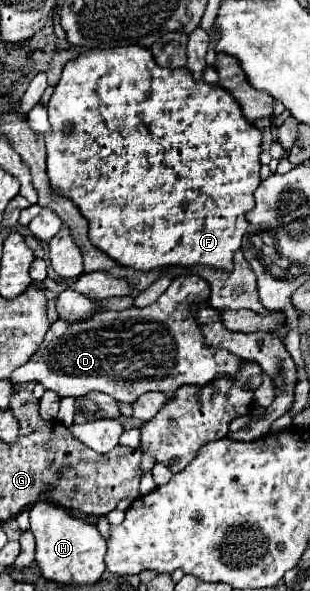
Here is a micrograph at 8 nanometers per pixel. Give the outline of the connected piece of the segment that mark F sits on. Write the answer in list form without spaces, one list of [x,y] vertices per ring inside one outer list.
[[[127,46],[127,48],[95,48],[79,58],[65,64],[59,84],[47,104],[49,122],[53,132],[45,136],[47,146],[47,174],[51,186],[63,196],[71,196],[75,206],[89,222],[89,240],[117,264],[135,270],[153,270],[161,266],[211,266],[217,270],[233,270],[233,256],[241,248],[243,234],[247,232],[245,214],[255,206],[253,192],[261,184],[259,178],[259,154],[261,154],[261,130],[257,130],[247,118],[243,118],[241,106],[227,94],[227,90],[207,84],[203,80],[193,80],[187,68],[161,68],[155,64],[149,48]]]

